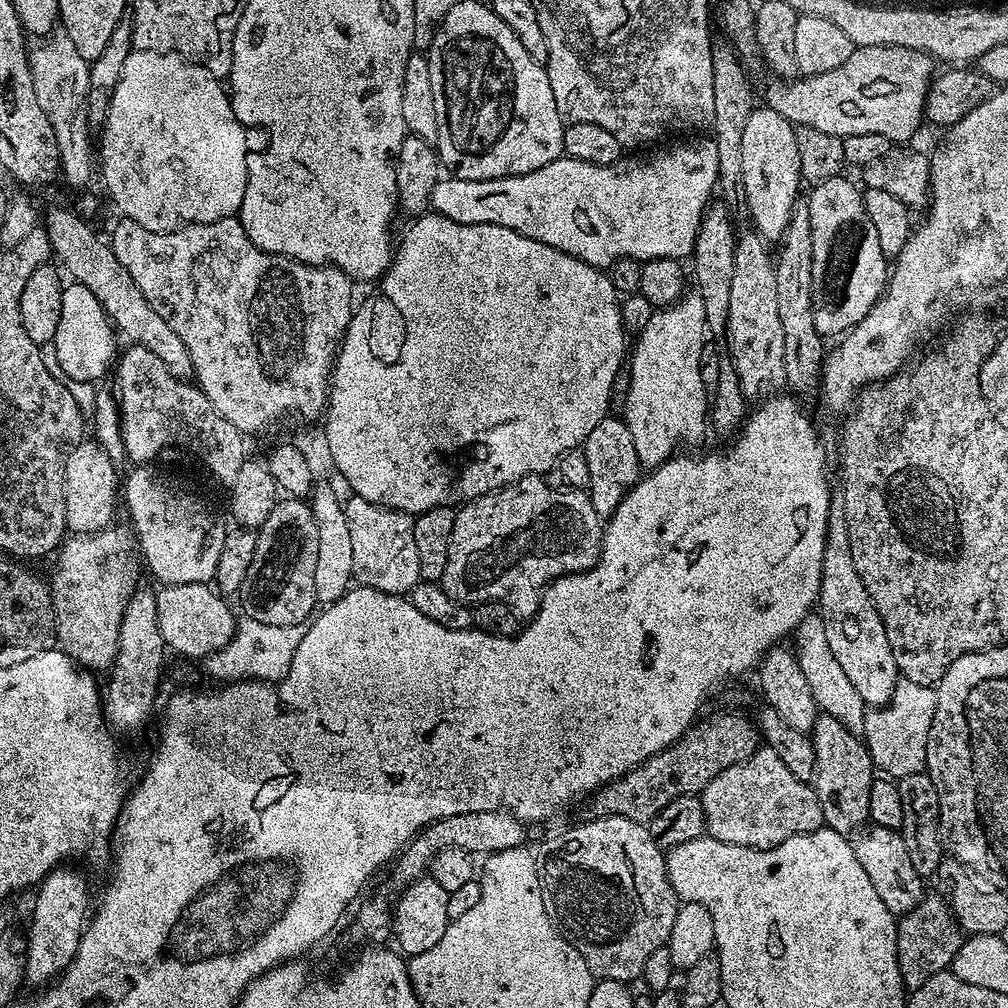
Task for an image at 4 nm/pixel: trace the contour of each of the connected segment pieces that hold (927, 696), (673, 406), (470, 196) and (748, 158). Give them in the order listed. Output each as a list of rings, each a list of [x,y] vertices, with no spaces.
[[[809,614],[802,618],[794,633],[796,661],[802,666],[802,674],[806,674],[806,682],[814,694],[814,702],[821,713],[838,718],[846,730],[860,734],[868,746],[873,769],[880,768],[885,777],[899,778],[906,774],[925,771],[926,742],[928,731],[936,709],[936,689],[926,684],[897,683],[894,694],[888,703],[877,707],[864,720],[866,705],[864,699],[854,690],[850,678],[834,658],[834,650],[830,650],[830,642],[826,642],[826,626],[818,614]]]
[[[688,290],[668,307],[655,309],[650,322],[646,322],[646,330],[635,340],[636,349],[630,352],[632,373],[628,376],[628,397],[624,400],[622,419],[634,438],[634,450],[638,450],[641,465],[651,470],[672,459],[683,440],[696,444],[710,428],[710,392],[702,386],[702,374],[698,370],[702,346],[706,343],[706,306],[702,306],[702,298],[695,290]]]
[[[715,139],[692,140],[689,144],[668,144],[665,148],[656,148],[653,152],[644,152],[641,156],[621,158],[613,164],[595,164],[594,162],[582,162],[581,160],[569,160],[561,158],[534,170],[530,174],[521,176],[503,176],[493,180],[458,180],[455,178],[441,178],[436,181],[432,191],[431,207],[441,216],[450,218],[454,222],[463,224],[493,224],[494,226],[506,226],[526,238],[534,238],[534,242],[546,242],[546,246],[554,246],[554,250],[562,250],[582,262],[601,270],[611,269],[612,265],[620,260],[680,260],[692,255],[692,248],[696,245],[698,226],[704,221],[704,212],[707,210],[714,193],[718,188],[718,146]]]
[[[753,107],[750,119],[746,121],[746,131],[742,133],[742,182],[746,182],[751,227],[765,242],[779,241],[797,206],[796,195],[802,189],[802,181],[796,128],[770,107]]]

